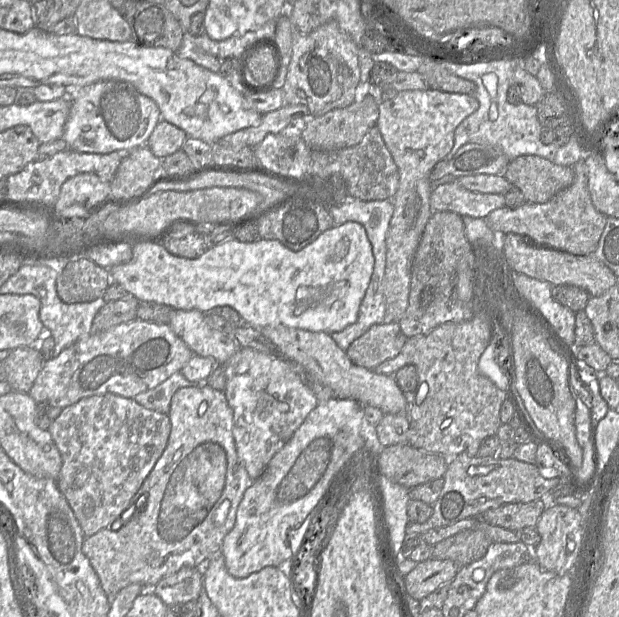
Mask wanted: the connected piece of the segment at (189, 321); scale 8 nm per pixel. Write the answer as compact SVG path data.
M174 310L168 323L196 354L224 365L241 347L230 336L210 327L206 314L193 310Z

